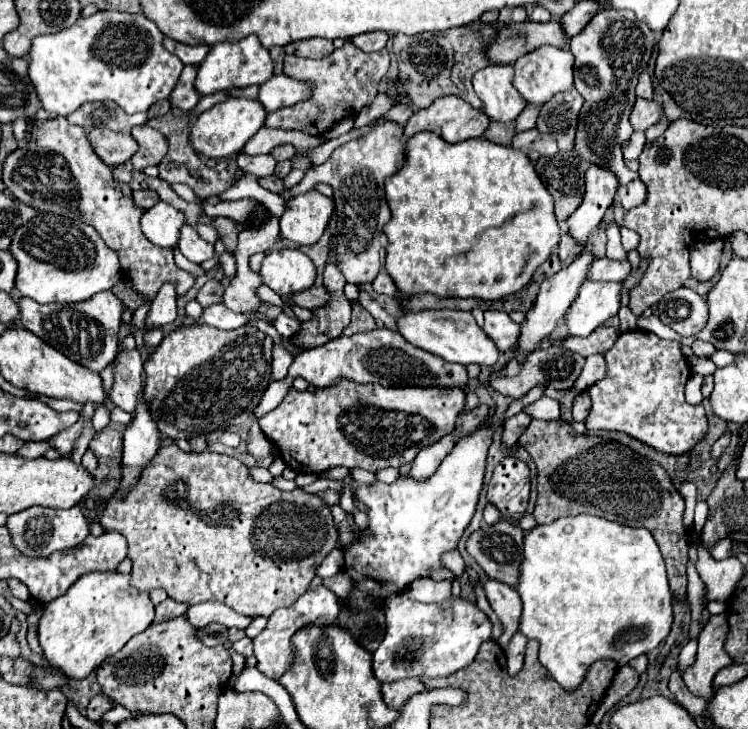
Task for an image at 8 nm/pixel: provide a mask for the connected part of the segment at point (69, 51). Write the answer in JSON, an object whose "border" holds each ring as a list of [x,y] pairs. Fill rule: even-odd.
{"border":[[[98,11],[92,17],[80,17],[72,27],[52,35],[40,35],[32,39],[28,75],[36,87],[42,107],[56,115],[68,115],[88,101],[116,101],[128,115],[148,111],[152,105],[166,101],[172,95],[172,87],[180,77],[182,61],[166,51],[164,35],[154,21],[144,15],[120,13],[120,11]]]}

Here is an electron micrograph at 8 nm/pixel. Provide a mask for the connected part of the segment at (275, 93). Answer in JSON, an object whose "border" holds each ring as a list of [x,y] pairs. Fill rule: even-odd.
{"border":[[[286,73],[268,79],[264,85],[260,85],[258,93],[260,103],[268,109],[268,113],[286,105],[296,105],[300,101],[306,101],[308,97],[312,97],[312,85],[308,85],[308,81],[292,79]]]}

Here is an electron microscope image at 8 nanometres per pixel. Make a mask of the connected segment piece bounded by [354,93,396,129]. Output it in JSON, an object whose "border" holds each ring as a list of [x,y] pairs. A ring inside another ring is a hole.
{"border":[[[380,93],[380,95],[374,99],[372,105],[368,105],[366,109],[362,109],[362,111],[358,113],[358,117],[356,117],[356,121],[354,121],[354,129],[360,129],[360,127],[366,127],[366,125],[374,123],[376,119],[384,117],[394,105],[396,105],[394,97],[390,97],[390,95],[386,95],[386,93]]]}

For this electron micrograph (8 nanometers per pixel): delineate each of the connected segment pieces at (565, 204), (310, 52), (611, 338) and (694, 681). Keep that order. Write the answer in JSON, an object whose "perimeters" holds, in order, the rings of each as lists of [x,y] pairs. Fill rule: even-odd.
{"perimeters":[[[[556,153],[554,157],[540,157],[536,173],[556,201],[556,219],[566,221],[582,203],[586,163],[568,153]]],[[[304,39],[304,41],[294,41],[284,47],[288,55],[298,55],[298,57],[310,57],[310,59],[322,59],[328,53],[334,51],[332,41],[328,39]]],[[[598,327],[588,337],[568,337],[562,341],[566,347],[580,347],[580,355],[588,357],[594,353],[606,353],[608,347],[612,347],[616,341],[616,329],[612,327]]],[[[726,613],[710,617],[710,621],[706,623],[698,637],[696,663],[688,669],[688,673],[682,675],[690,693],[694,693],[696,697],[704,697],[706,701],[710,701],[716,693],[712,683],[716,673],[732,663],[732,659],[724,651],[726,635],[728,635]]]]}

